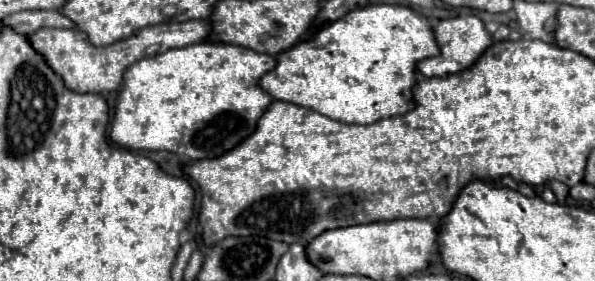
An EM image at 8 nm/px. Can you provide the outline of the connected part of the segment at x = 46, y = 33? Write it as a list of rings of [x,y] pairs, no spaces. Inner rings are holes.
[[[188,20],[188,22],[164,22],[156,26],[146,26],[132,34],[128,40],[114,42],[110,46],[94,48],[86,34],[78,30],[58,30],[58,28],[40,28],[38,32],[28,36],[30,46],[46,60],[46,64],[64,80],[66,88],[72,92],[112,92],[122,86],[122,74],[124,70],[142,60],[146,50],[154,44],[158,44],[158,52],[166,52],[170,48],[182,48],[188,44],[204,42],[210,34],[210,22],[208,20]]]

